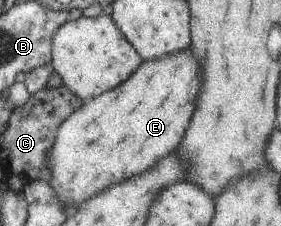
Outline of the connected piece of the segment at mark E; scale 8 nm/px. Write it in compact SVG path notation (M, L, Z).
M178 50L162 58L142 61L130 76L114 88L87 99L57 126L54 144L50 148L48 166L52 172L50 186L55 190L59 203L63 206L81 205L88 197L104 190L110 184L132 178L134 174L150 168L158 158L172 152L188 126L190 114L194 112L194 100L200 92L202 74L198 60L190 50Z

